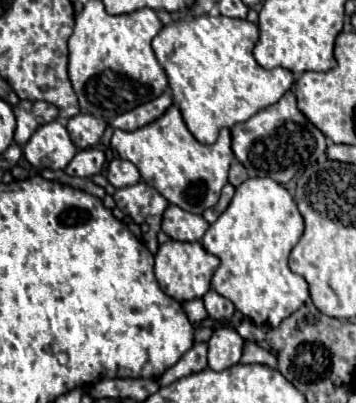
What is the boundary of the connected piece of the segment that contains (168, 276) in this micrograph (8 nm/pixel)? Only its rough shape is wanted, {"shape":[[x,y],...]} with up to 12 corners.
{"shape":[[167,241],[155,277],[177,299],[203,297],[219,259],[201,243]]}

